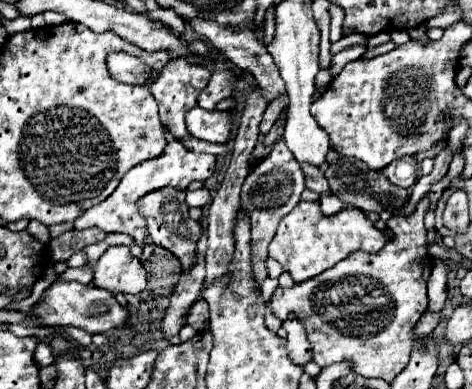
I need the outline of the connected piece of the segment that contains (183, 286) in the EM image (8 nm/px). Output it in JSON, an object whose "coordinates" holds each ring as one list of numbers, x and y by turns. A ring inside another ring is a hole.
{"coordinates":[[198,250,198,262,196,266,180,276,180,282,176,290,170,296,170,304,166,308,166,316,162,320,162,336,168,340,168,344,180,344,180,328,186,324,184,316,188,314,188,308,196,298,200,296,200,288,204,282,204,250]]}

